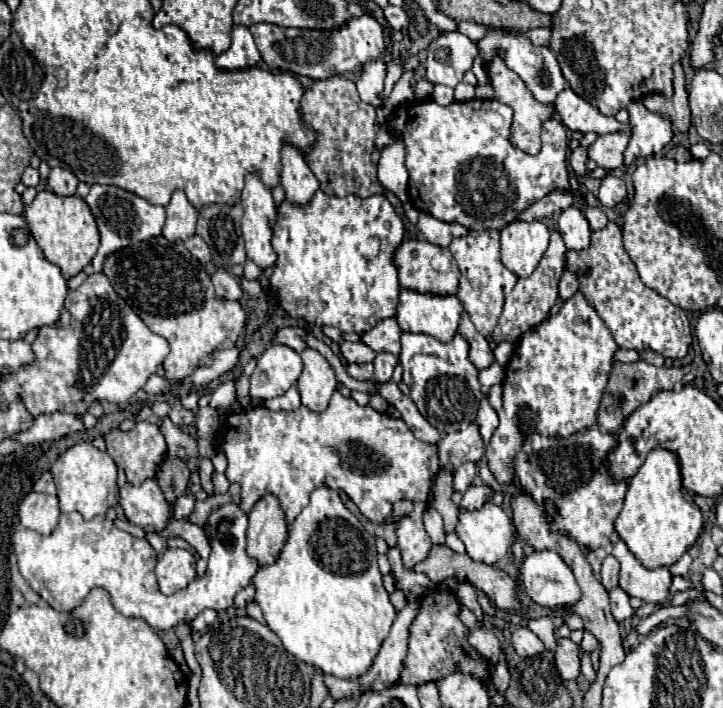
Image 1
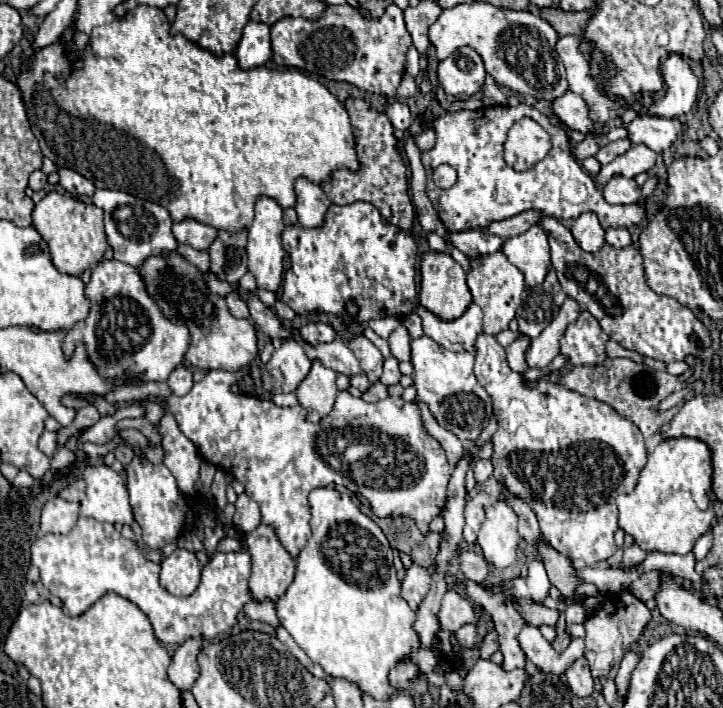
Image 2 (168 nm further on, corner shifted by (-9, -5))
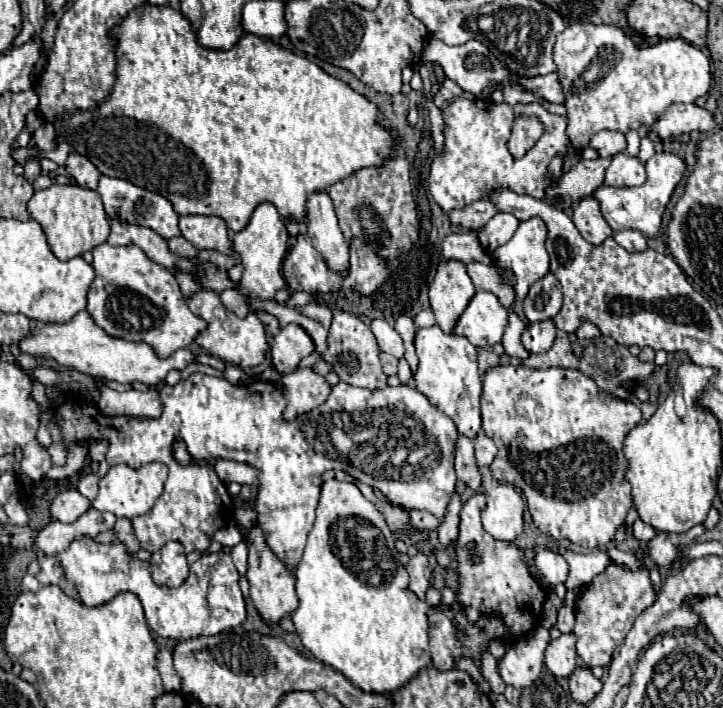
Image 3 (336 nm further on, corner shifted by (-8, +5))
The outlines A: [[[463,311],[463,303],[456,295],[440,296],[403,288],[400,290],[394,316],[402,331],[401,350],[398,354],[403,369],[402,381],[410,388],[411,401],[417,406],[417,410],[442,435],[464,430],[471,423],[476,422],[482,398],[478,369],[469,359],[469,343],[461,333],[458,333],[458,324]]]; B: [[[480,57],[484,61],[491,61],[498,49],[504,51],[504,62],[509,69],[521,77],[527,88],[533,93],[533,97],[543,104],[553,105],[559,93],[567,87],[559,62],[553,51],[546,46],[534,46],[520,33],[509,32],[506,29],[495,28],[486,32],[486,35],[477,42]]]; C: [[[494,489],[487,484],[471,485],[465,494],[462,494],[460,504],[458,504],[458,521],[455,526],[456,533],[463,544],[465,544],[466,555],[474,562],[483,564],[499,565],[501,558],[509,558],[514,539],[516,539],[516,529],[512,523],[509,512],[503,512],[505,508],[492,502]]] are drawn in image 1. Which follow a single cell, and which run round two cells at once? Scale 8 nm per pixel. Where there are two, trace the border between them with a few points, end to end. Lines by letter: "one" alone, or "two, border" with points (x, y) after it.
A: two, border (402, 332), (429, 333), (442, 341), (447, 341), (457, 333)
B: one
C: two, border (491, 501), (487, 501), (481, 507), (471, 510), (458, 507)

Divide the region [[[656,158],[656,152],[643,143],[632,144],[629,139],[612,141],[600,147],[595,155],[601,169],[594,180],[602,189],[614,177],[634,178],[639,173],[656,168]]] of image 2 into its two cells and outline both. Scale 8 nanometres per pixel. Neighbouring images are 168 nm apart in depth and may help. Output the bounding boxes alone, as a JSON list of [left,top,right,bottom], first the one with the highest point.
[[595,139,632,166],[594,144,657,188]]

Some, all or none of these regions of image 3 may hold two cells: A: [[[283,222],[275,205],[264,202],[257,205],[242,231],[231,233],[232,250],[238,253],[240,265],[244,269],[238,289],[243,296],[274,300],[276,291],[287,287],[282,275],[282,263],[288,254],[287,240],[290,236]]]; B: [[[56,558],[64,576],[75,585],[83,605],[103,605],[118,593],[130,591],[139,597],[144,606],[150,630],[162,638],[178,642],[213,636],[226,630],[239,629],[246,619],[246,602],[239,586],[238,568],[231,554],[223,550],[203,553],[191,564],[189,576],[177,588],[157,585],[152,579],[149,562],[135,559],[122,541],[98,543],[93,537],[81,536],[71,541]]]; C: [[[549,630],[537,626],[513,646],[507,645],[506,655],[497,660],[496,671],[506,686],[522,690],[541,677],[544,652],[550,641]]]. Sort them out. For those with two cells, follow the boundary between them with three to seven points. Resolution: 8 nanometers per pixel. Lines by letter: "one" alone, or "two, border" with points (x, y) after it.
A: one
B: one
C: one

